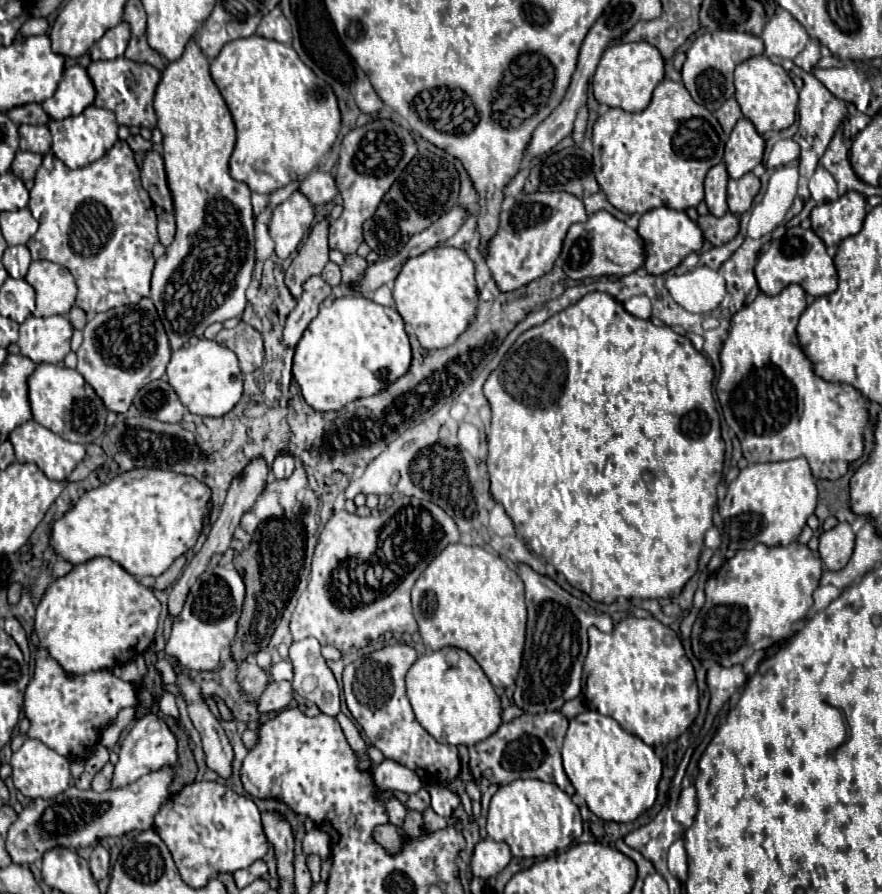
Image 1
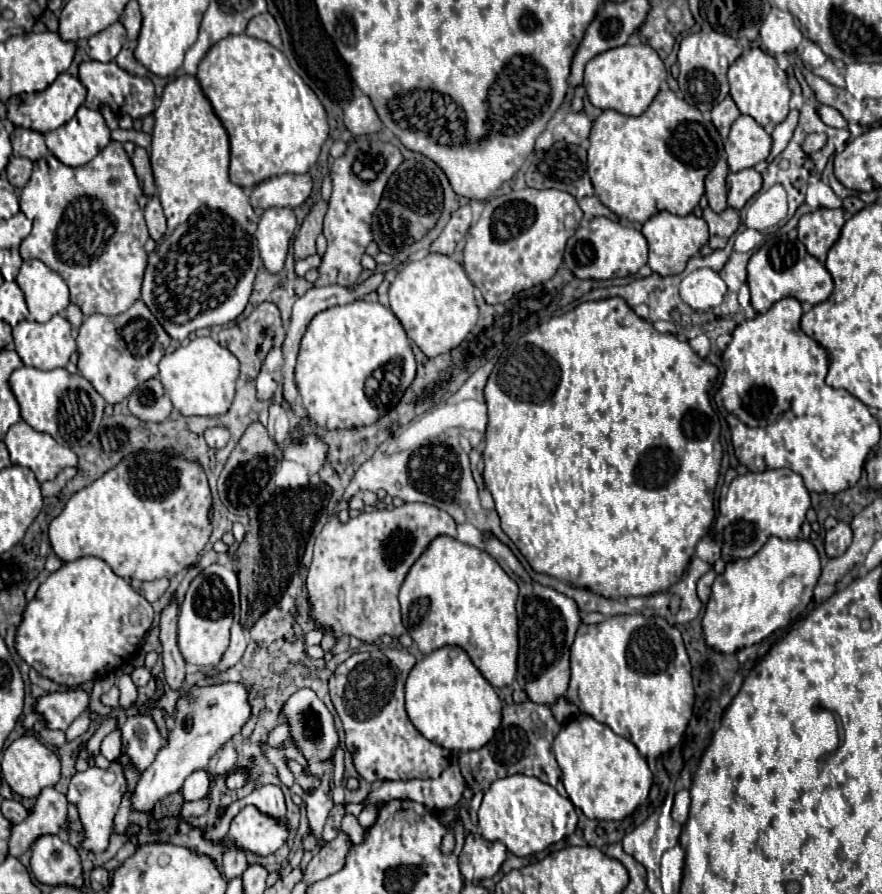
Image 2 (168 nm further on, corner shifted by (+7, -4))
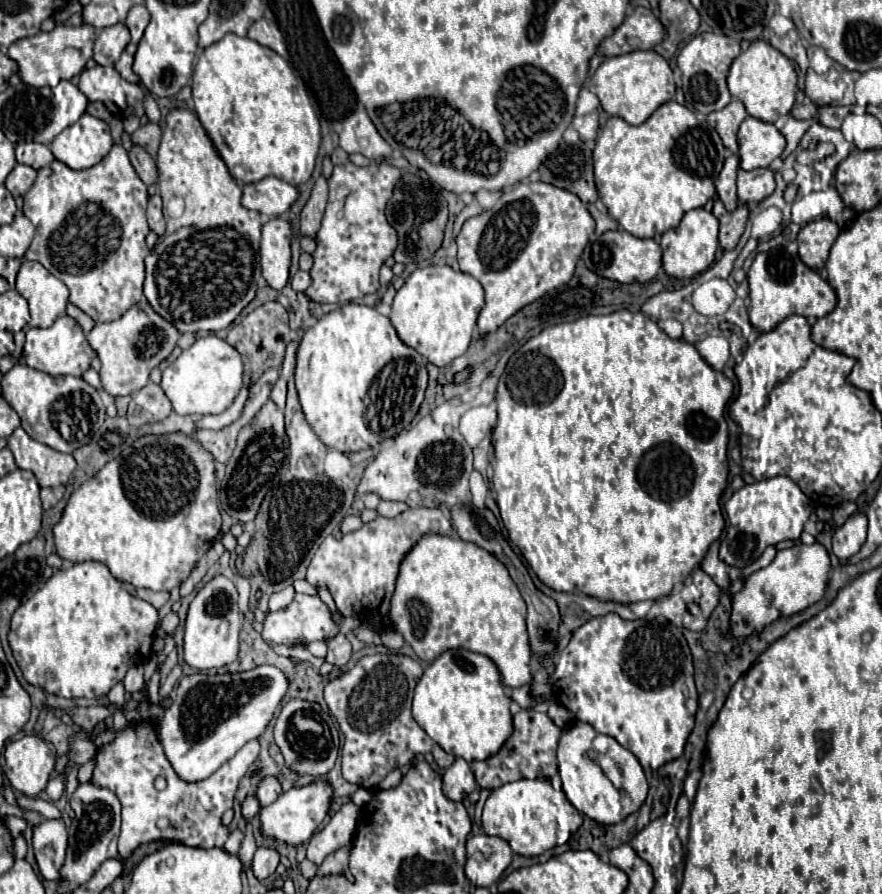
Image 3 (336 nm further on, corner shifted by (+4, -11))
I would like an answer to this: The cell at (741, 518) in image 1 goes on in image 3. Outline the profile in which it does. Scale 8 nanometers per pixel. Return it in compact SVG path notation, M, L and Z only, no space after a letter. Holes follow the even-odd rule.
M775 476L737 490L725 502L725 512L729 518L729 528L721 538L719 558L729 566L739 568L755 562L767 546L775 546L783 540L799 540L803 526L813 512L813 502L791 478Z

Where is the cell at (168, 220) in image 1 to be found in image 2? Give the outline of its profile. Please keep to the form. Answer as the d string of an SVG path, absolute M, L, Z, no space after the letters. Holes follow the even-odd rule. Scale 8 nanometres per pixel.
M156 193L150 197L150 201L146 205L146 223L150 229L150 237L154 241L158 241L166 233L166 217L164 217L164 211L160 207Z

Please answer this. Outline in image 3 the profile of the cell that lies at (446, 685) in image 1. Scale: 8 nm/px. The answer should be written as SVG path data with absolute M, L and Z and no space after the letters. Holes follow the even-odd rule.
M457 648L457 650L443 652L423 672L413 694L413 718L427 732L427 736L435 740L445 752L465 758L467 762L473 762L473 760L485 760L487 756L493 756L513 732L509 704L511 700L503 692L501 678L495 664L483 654Z

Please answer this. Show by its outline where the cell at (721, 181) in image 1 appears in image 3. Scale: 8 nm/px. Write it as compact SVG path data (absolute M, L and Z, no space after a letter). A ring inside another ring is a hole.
M731 156L725 160L725 166L721 170L721 174L715 180L715 188L717 188L717 196L723 202L727 212L733 212L737 208L737 194L735 194L735 176L739 170L739 158Z

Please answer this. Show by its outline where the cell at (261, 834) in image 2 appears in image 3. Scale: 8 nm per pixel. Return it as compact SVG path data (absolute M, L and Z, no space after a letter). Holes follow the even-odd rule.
M317 780L303 788L291 788L283 796L279 796L275 804L261 808L261 814L259 814L261 834L265 838L277 840L289 846L299 846L305 840L309 840L315 828L321 824L321 820L329 810L329 804L331 804L331 788L323 780Z

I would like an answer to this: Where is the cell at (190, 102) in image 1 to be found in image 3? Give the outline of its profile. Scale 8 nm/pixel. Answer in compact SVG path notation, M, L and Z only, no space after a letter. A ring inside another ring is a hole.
M173 108L167 114L167 124L163 128L161 148L157 154L159 170L159 192L163 204L171 196L181 196L185 200L185 212L181 218L167 218L167 232L151 254L145 258L145 298L149 306L171 322L181 334L187 332L219 332L233 324L241 310L255 298L257 280L261 278L259 264L259 236L261 236L261 218L257 212L243 208L241 196L243 190L229 174L223 158L219 156L213 140L205 132L197 114L189 108Z

